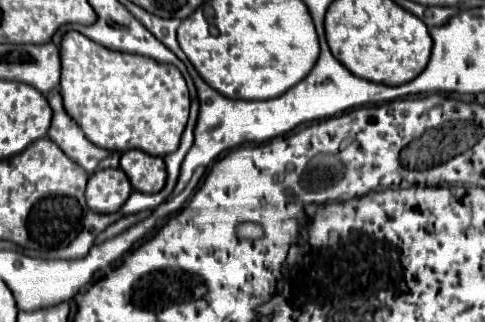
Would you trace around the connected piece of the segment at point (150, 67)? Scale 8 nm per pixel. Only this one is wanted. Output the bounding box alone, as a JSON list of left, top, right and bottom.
[59,30,191,156]

